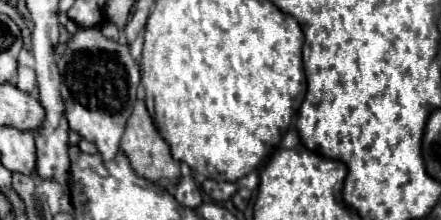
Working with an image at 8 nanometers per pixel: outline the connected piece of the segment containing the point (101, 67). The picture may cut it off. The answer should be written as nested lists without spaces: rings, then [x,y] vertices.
[[[98,27],[78,29],[76,35],[72,35],[66,53],[58,59],[58,71],[62,77],[62,99],[70,129],[94,143],[104,161],[114,159],[126,121],[132,115],[140,83],[140,69],[130,55],[130,47],[106,39]]]

